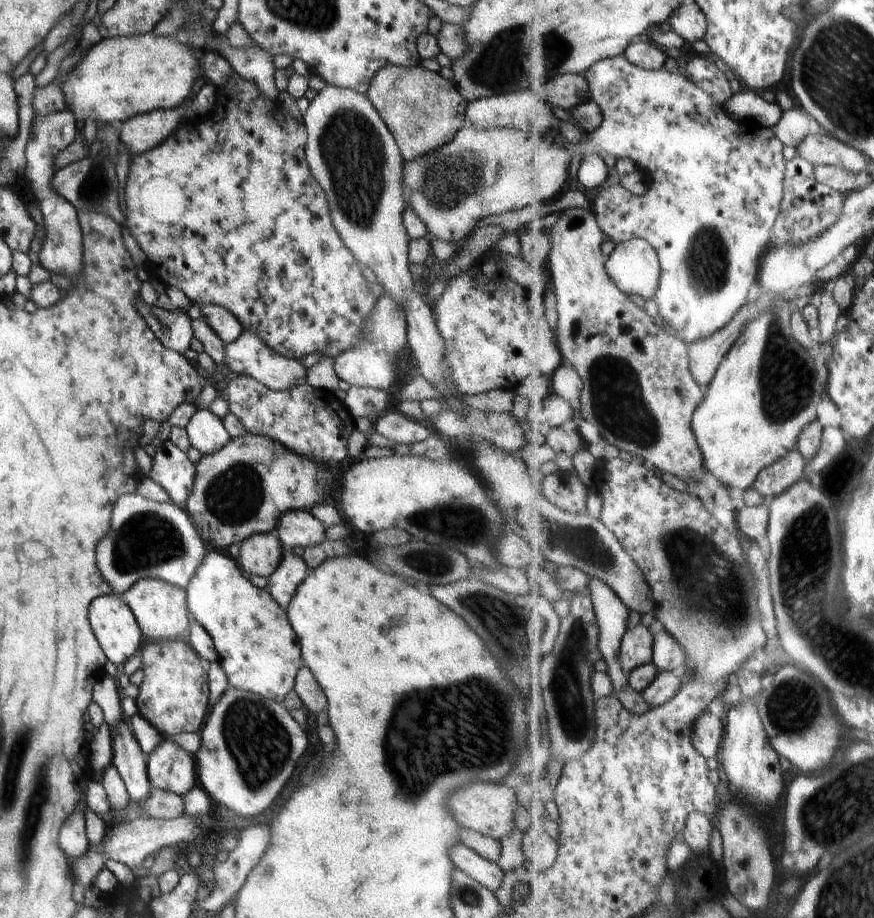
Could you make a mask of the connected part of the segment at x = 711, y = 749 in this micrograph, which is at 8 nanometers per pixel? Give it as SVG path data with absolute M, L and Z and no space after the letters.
M708 710L696 720L692 742L706 758L721 758L726 740L726 724Z

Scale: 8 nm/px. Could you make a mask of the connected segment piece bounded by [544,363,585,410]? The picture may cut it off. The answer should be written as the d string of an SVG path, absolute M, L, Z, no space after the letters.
M564 364L556 374L552 376L551 381L544 387L549 392L566 398L576 410L582 410L583 402L580 394L584 390L585 382L580 376L580 372L570 364Z

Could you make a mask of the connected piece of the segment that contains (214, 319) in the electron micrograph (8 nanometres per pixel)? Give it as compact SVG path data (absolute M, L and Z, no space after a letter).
M202 305L200 309L206 324L216 332L216 336L225 345L240 338L244 328L232 312L228 312L228 310L218 305Z

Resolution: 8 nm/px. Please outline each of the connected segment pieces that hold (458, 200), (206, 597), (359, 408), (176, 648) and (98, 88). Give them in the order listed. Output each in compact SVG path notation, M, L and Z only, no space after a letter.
M466 123L446 146L412 162L404 161L403 194L407 206L424 222L431 238L456 242L465 239L482 218L520 210L525 206L542 206L561 196L566 182L571 182L568 169L572 157L568 142L561 136L550 137L542 132L522 132L506 127L480 128Z
M209 547L200 568L196 568L185 591L188 610L212 637L220 666L226 673L229 685L236 690L258 694L266 700L281 703L292 692L298 670L305 666L298 637L288 622L285 609L270 596L266 588L259 589L252 584L249 576L230 554Z
M351 386L342 403L354 418L366 417L373 420L387 410L390 396L385 390Z
M181 640L147 642L140 648L143 680L135 698L137 713L160 734L199 734L209 711L209 676L205 663L194 649Z
M153 32L142 36L105 37L96 46L89 48L85 56L68 72L60 89L64 96L65 109L70 110L76 122L89 118L99 126L122 124L125 120L152 111L169 112L179 107L191 96L192 84L200 74L196 56L180 35L155 36Z

